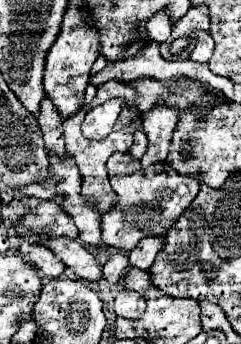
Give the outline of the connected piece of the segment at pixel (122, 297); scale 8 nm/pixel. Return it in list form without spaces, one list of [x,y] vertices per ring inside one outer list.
[[[119,292],[115,298],[115,314],[121,318],[137,320],[145,312],[145,298],[135,292]]]

